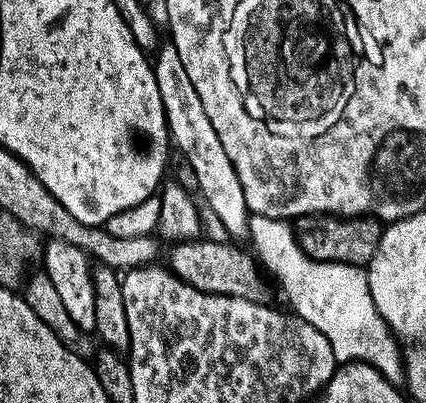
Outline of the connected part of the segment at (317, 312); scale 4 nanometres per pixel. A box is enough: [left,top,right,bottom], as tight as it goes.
[248,216,405,385]

